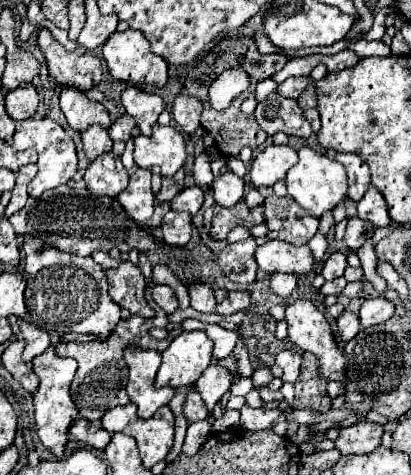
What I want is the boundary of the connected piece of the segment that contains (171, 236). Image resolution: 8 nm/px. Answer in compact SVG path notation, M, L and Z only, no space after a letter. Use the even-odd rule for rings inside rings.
M169 210L163 218L163 240L169 246L185 246L191 240L193 232L193 216L187 212Z

